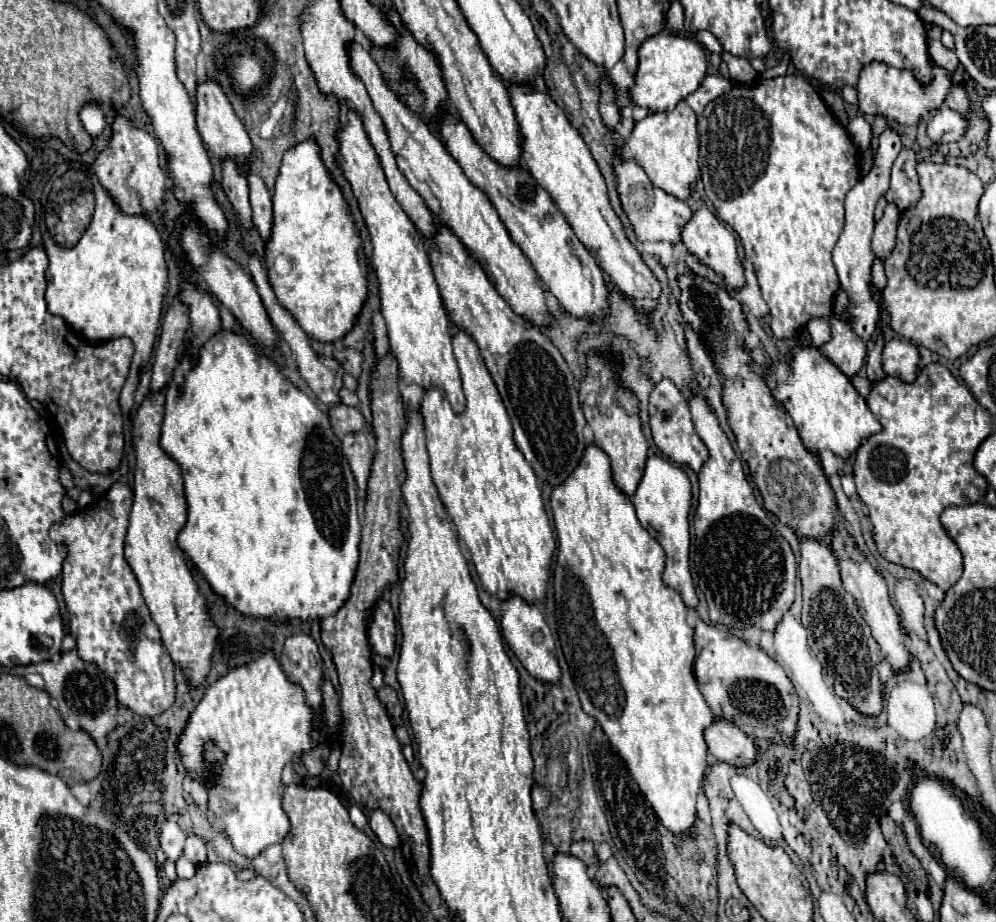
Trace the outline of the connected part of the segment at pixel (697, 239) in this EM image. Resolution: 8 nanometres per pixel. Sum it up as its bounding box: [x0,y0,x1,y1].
[682,205,746,293]

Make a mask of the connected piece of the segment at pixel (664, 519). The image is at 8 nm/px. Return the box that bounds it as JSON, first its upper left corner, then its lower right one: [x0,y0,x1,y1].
[632,457,698,609]

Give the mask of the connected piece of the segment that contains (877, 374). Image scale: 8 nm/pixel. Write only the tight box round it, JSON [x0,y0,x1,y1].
[866,332,885,382]

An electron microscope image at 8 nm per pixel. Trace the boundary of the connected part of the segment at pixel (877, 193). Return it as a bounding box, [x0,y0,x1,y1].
[832,129,902,341]

